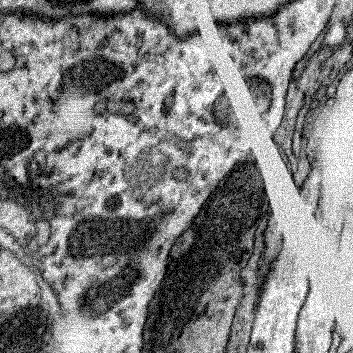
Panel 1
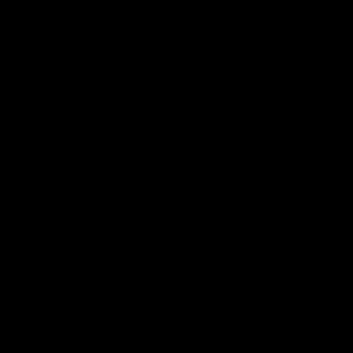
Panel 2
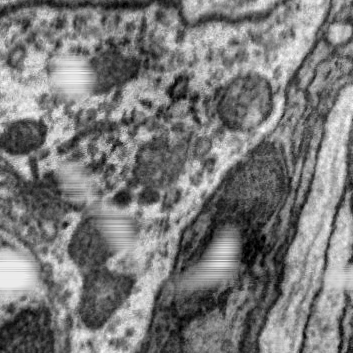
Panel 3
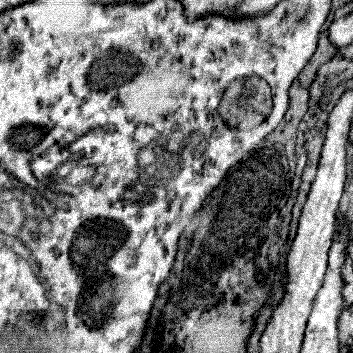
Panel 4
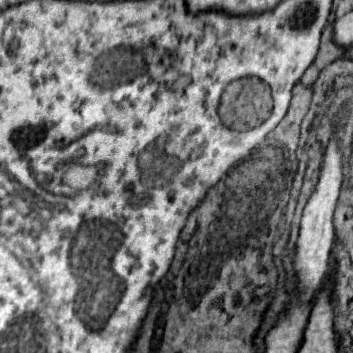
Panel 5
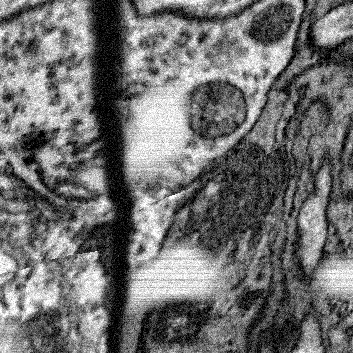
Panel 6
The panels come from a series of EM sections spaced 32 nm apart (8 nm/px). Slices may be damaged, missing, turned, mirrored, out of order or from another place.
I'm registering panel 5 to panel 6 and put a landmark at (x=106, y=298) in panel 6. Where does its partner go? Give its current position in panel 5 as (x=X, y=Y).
(x=75, y=303)

